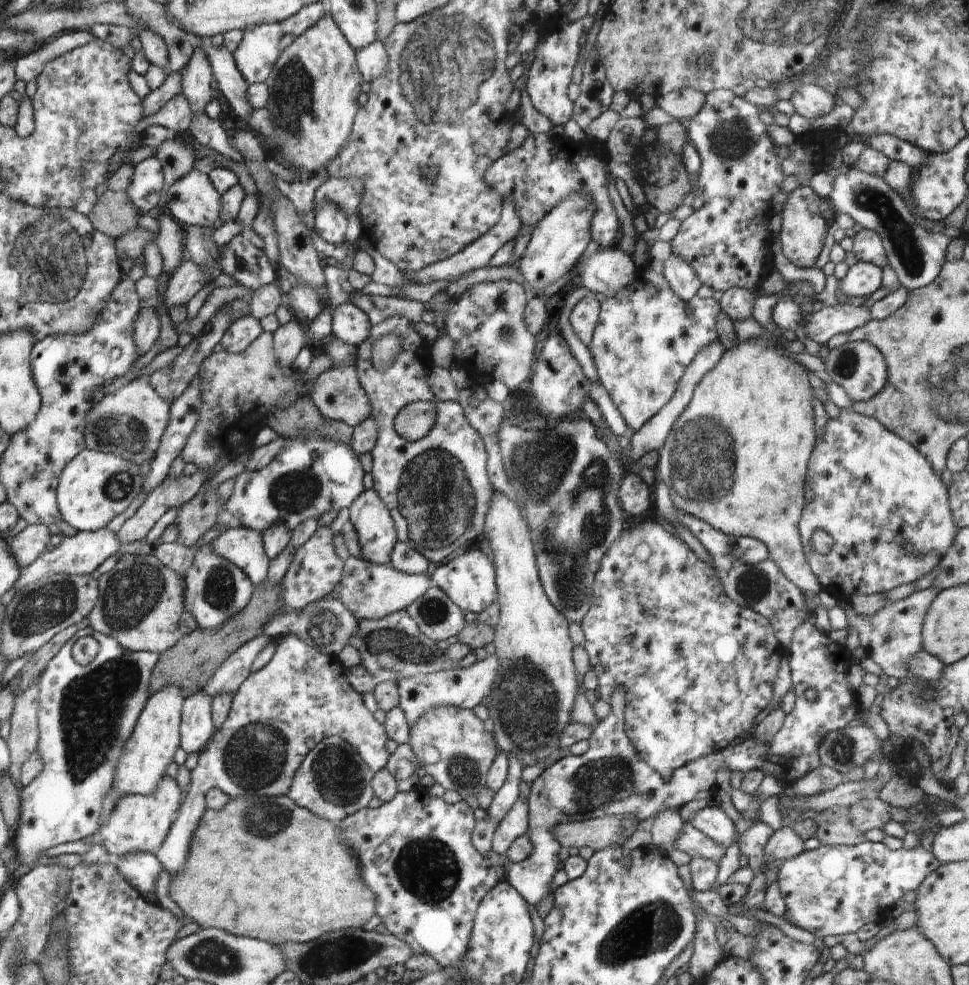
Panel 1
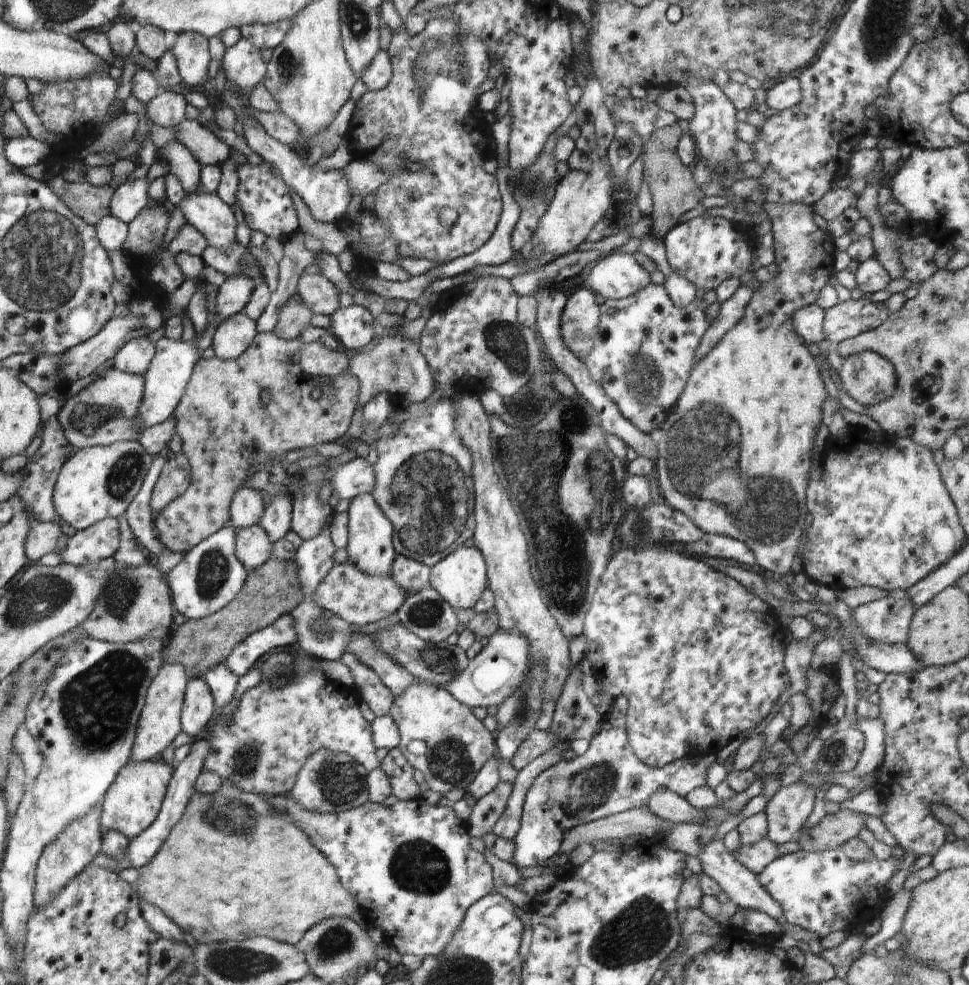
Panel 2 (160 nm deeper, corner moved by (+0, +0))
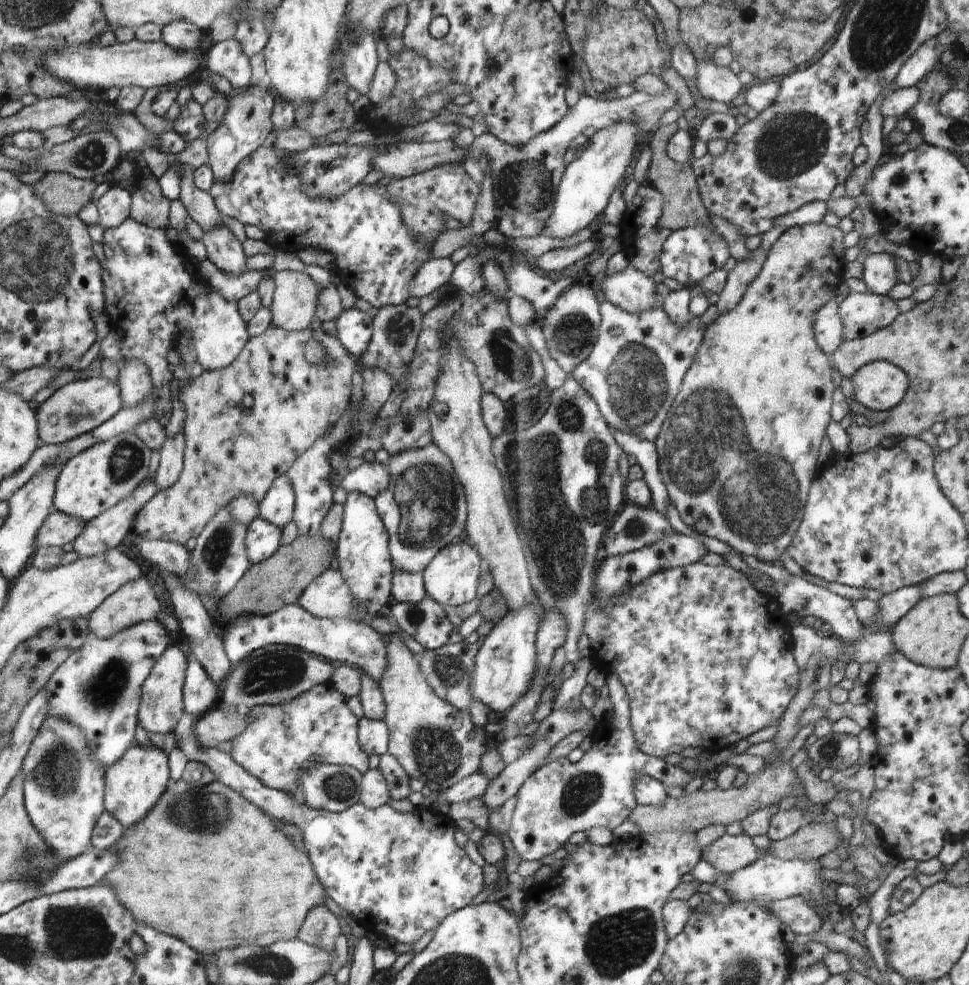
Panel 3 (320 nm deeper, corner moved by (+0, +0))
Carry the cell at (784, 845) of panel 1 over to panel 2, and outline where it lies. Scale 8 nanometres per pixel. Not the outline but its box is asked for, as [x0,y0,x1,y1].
[730,836,779,875]

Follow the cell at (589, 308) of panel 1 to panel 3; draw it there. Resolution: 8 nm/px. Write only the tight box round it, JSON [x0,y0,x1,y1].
[536,284,601,374]

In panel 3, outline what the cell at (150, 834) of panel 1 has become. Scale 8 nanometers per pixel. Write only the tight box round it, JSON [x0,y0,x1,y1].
[105,742,168,828]

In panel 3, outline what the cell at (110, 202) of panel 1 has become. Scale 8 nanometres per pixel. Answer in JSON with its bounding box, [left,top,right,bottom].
[31,172,96,216]

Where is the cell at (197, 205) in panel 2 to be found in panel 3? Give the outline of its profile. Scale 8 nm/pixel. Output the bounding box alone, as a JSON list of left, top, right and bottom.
[200,224,247,277]

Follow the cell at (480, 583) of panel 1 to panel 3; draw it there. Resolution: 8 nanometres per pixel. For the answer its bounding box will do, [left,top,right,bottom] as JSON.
[422,540,483,606]

